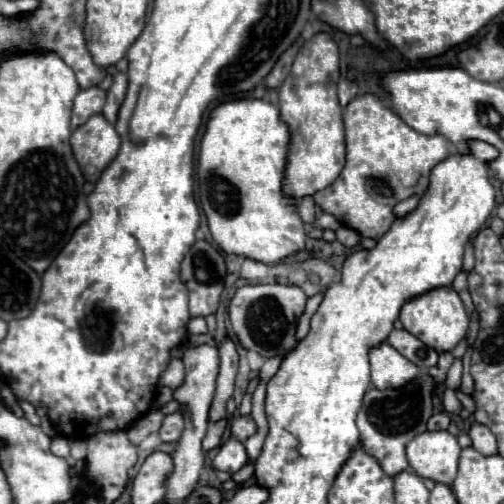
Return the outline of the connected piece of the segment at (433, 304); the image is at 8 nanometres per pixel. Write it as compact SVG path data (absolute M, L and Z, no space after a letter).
M441 286L435 290L429 290L421 296L411 298L409 302L403 304L399 320L405 330L409 330L413 336L417 336L423 344L437 352L449 352L457 346L459 340L465 338L467 328L469 328L469 318L465 314L463 302L457 296L457 292L451 286Z

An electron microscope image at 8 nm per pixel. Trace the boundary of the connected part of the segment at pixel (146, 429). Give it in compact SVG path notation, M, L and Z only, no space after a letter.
M151 410L147 412L145 416L141 416L129 430L127 430L127 436L131 440L131 444L139 446L149 434L157 432L161 428L161 422L163 422L165 414L161 410Z

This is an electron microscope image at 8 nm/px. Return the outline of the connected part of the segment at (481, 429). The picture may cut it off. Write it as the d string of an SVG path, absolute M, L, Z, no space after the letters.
M473 424L469 430L469 436L473 440L473 448L481 454L497 454L497 440L491 434L491 430L483 424Z

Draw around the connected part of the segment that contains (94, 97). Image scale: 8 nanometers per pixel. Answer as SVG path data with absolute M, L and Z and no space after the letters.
M91 86L87 90L81 90L77 96L75 96L75 102L73 102L73 114L71 114L71 128L79 128L83 126L93 114L99 114L103 104L105 104L105 98L107 98L107 92L99 86Z

